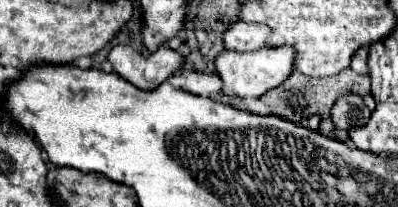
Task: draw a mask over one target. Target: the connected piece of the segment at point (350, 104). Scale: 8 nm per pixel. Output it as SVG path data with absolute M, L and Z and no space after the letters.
M346 95L334 103L330 117L338 129L352 129L352 127L364 127L370 121L370 111L362 103L362 97L358 95Z

